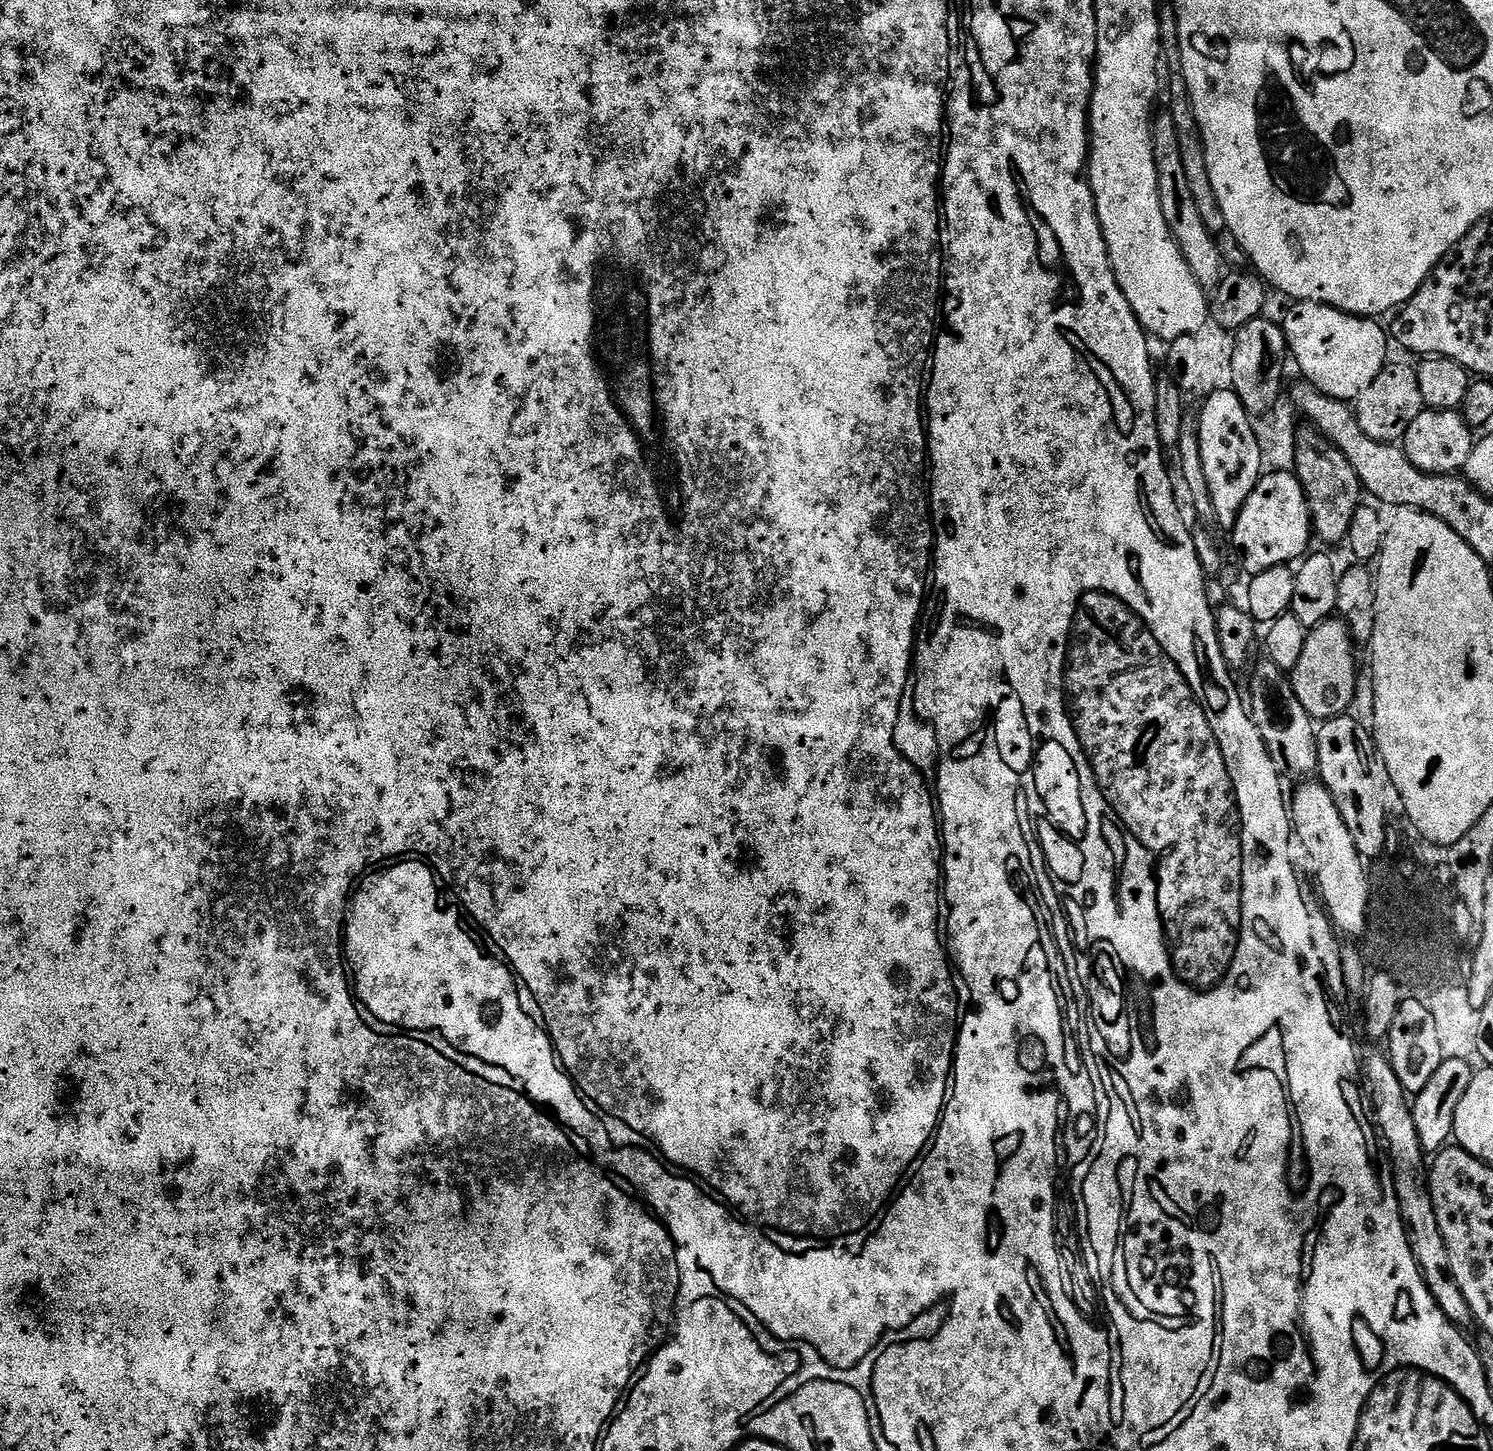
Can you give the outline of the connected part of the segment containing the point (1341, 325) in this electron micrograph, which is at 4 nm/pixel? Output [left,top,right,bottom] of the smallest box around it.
[1282,302,1390,402]

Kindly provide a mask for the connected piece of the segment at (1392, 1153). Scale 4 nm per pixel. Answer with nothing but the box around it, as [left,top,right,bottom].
[1358,1051,1472,1326]

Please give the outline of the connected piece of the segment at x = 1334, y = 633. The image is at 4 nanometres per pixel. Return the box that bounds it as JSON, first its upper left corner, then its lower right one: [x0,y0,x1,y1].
[1290,618,1358,721]

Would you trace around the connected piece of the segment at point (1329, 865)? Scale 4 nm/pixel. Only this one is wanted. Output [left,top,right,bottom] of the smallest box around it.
[1290,780,1366,938]

